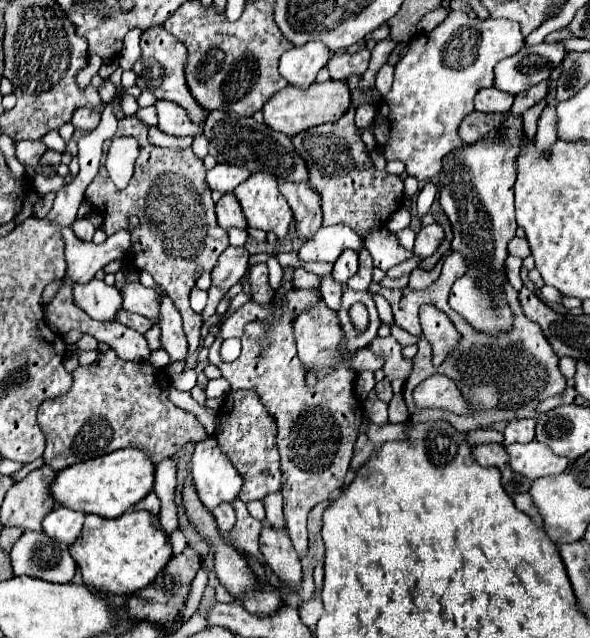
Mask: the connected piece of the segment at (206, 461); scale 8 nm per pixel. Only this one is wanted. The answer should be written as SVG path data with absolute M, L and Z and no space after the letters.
M207 437L207 441L195 445L191 461L193 483L201 503L207 509L215 509L223 501L231 503L239 495L243 479L237 475L227 455L219 451L213 437Z

